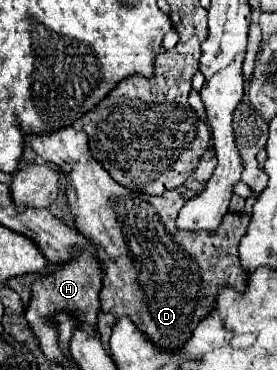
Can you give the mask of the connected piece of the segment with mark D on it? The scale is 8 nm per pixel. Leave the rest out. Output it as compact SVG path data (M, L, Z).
M71 126L51 134L39 134L37 138L29 136L25 140L27 146L31 146L45 162L55 164L65 176L65 196L75 230L97 250L103 268L97 332L105 348L115 320L129 316L159 348L173 352L211 312L221 288L233 286L239 292L245 290L237 248L251 222L249 214L227 212L213 232L179 230L175 218L183 204L197 192L181 186L155 198L113 182L91 156L87 134L77 132Z

